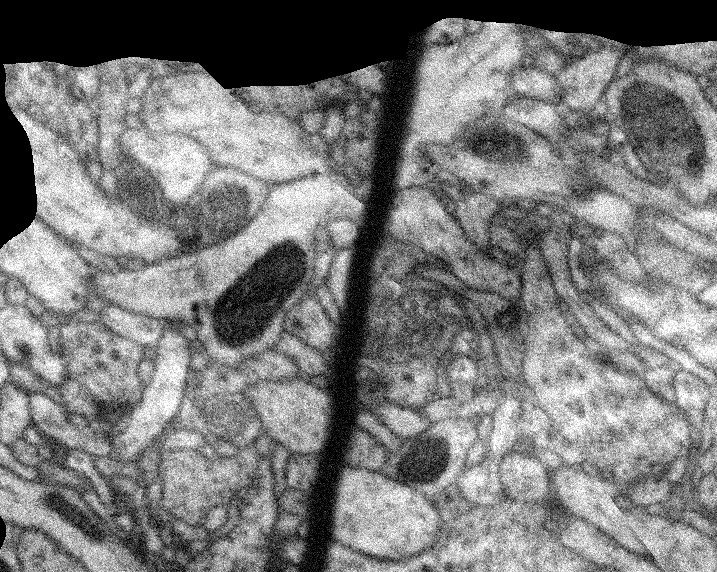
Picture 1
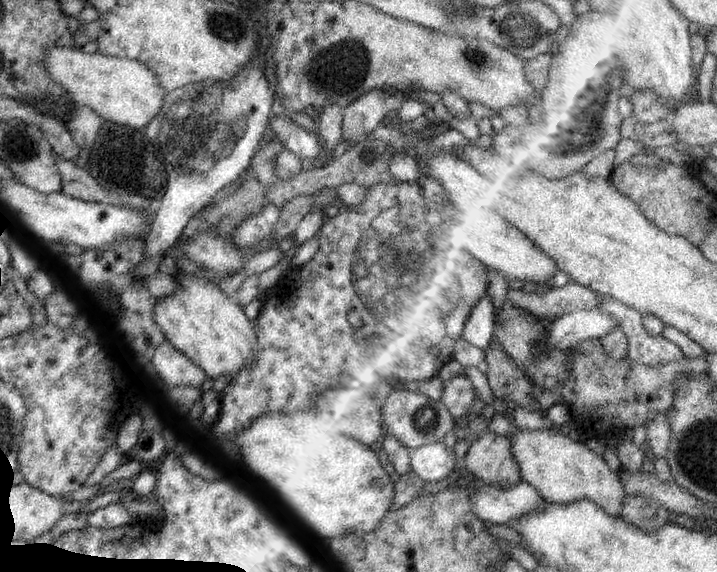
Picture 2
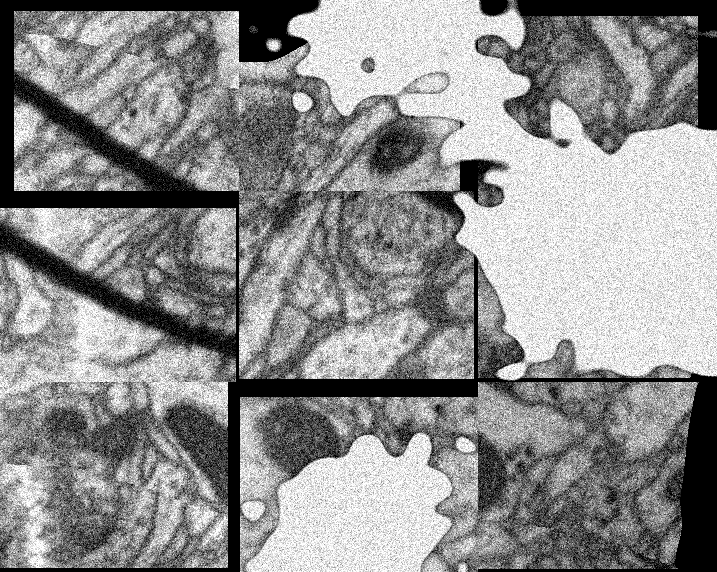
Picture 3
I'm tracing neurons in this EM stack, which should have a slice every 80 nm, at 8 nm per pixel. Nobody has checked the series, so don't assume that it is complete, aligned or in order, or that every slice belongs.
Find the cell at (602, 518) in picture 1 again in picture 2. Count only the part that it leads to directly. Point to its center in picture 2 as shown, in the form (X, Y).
(562, 471)

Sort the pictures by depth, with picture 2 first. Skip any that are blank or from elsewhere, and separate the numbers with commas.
2, 1, 3

